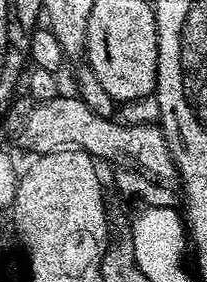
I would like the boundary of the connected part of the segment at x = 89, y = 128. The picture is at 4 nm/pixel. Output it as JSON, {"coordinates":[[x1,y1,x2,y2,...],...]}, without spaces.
{"coordinates":[[59,94,42,104,34,103,31,118,23,122,20,140,27,151,37,156,72,146,83,149,94,158,100,157,100,152,105,152,109,160,117,160,122,156,125,162,158,182,172,181,175,176,173,155,161,127,157,124,122,124,108,116,100,116,76,94]]}

